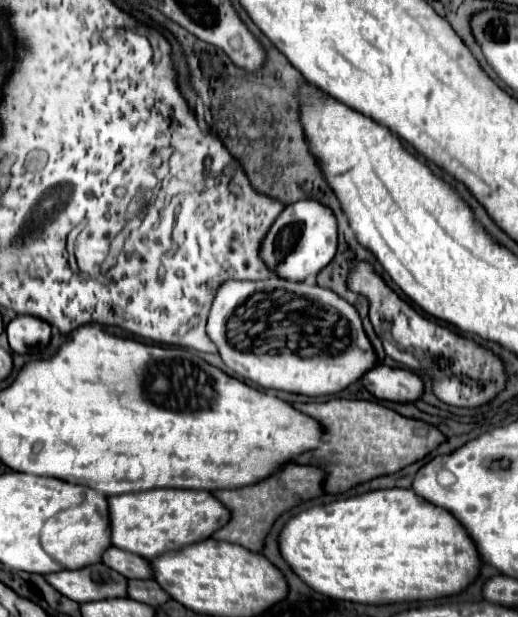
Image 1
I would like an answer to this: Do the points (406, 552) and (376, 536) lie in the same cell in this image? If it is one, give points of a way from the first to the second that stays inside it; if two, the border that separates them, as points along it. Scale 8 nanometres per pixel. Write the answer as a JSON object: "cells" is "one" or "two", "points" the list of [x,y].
{"cells":"one","points":[[399,539]]}

